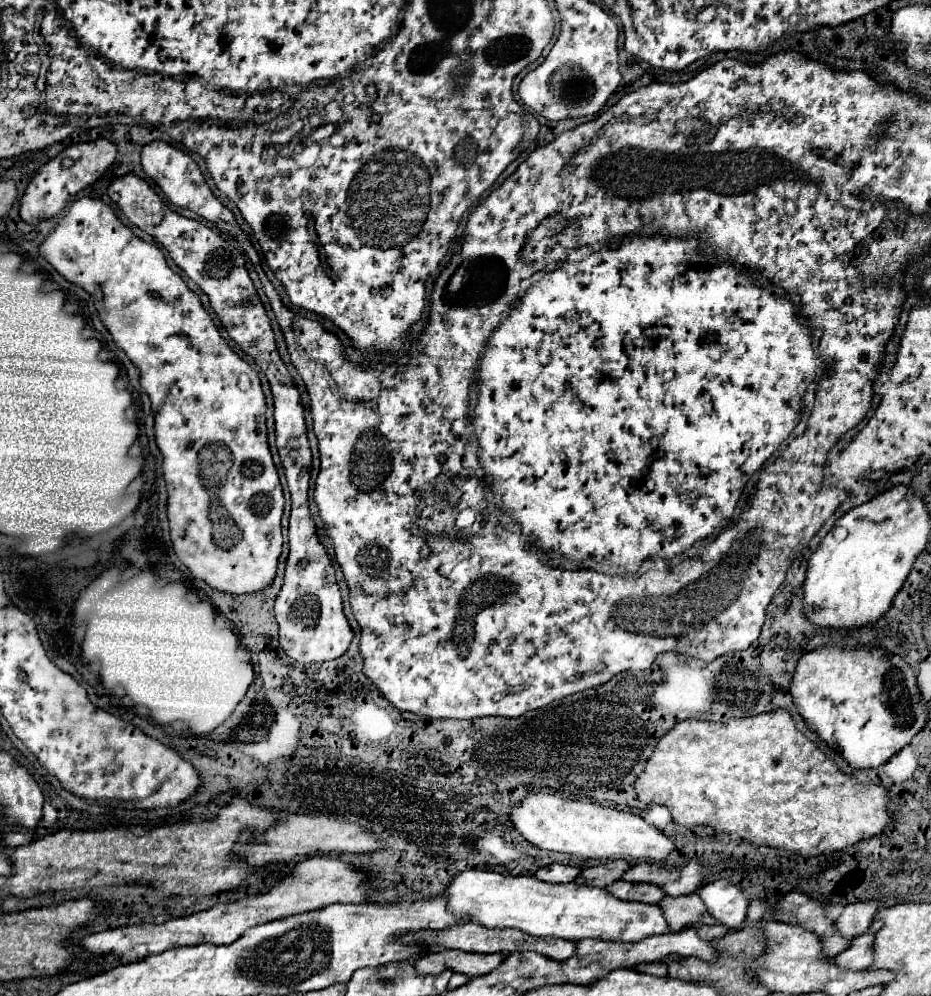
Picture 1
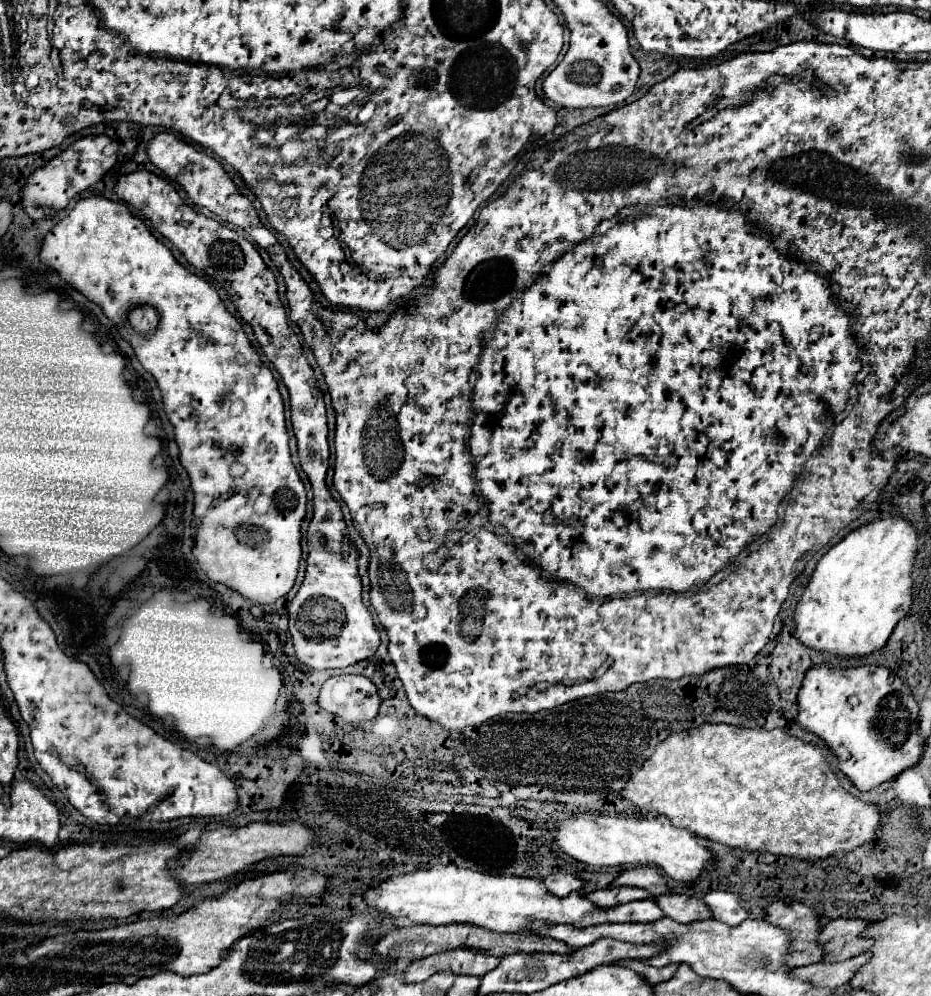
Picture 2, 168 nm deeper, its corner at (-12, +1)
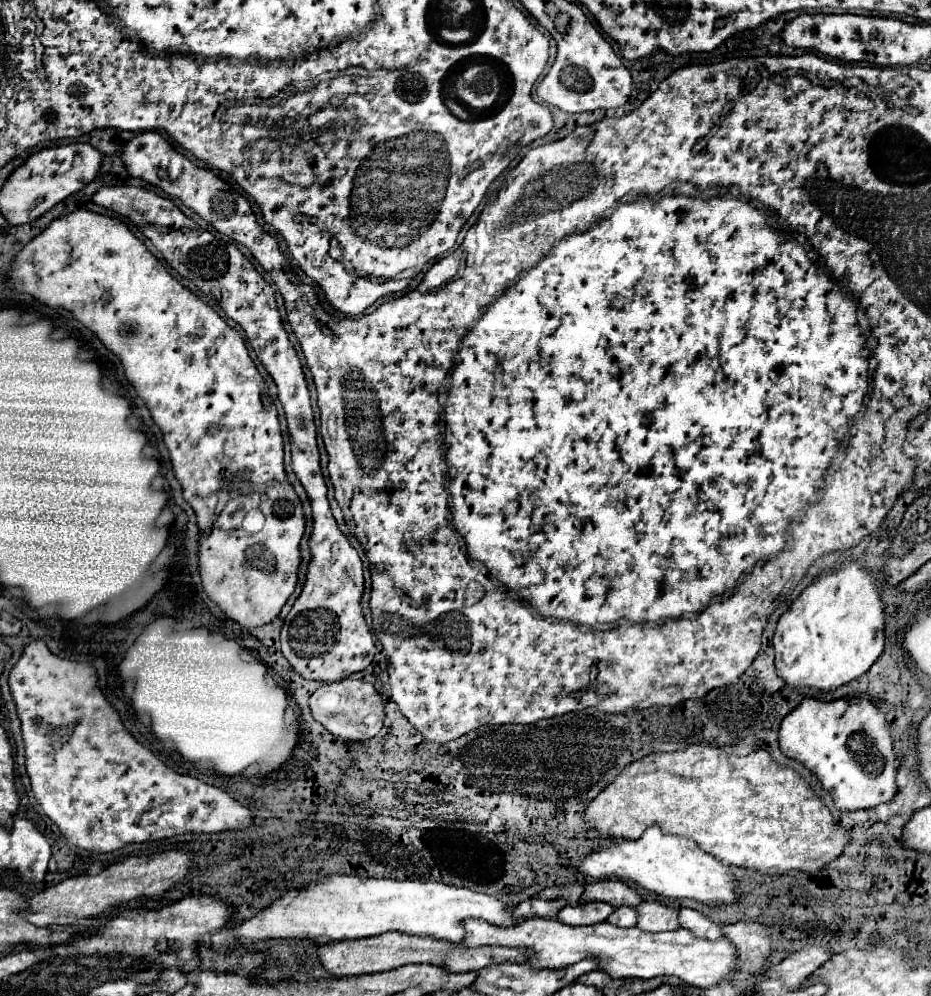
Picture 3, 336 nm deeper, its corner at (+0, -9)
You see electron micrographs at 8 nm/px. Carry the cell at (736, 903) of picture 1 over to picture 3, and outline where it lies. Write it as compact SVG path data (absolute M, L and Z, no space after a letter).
M683 907L679 911L679 923L683 929L691 931L699 939L719 939L721 937L721 927L717 923L709 921L703 913L699 913L695 909Z

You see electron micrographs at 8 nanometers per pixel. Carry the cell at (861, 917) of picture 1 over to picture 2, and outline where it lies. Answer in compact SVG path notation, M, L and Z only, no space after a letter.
M843 917L827 923L825 933L821 933L821 937L825 937L825 945L829 945L829 957L825 957L823 961L841 961L845 957L853 957L867 951L865 941L859 941L859 935L867 925L869 921Z

